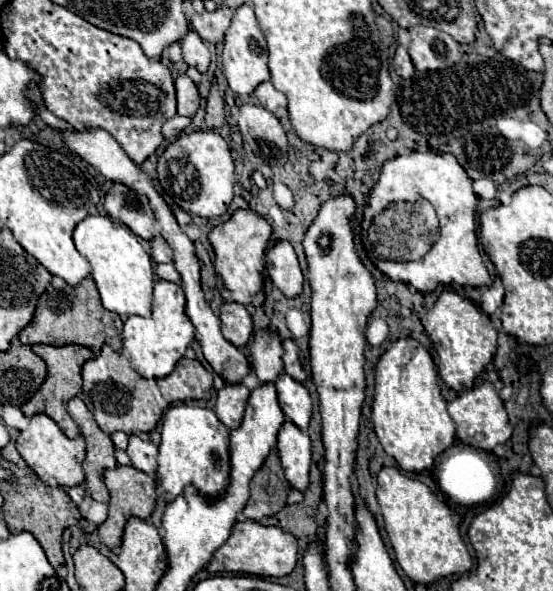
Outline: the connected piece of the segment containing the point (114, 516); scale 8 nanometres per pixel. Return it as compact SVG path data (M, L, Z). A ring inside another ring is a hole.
M117 466L113 470L105 472L105 486L111 492L111 500L109 500L109 518L99 526L99 540L109 548L115 550L121 546L121 538L123 538L123 528L127 524L127 520L131 516L139 516L139 518L147 518L151 516L151 512L155 510L155 488L157 482L153 476L133 468L133 466Z

